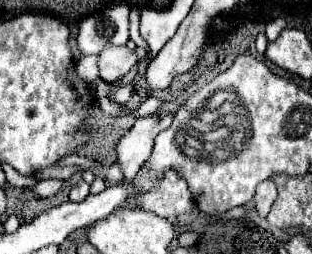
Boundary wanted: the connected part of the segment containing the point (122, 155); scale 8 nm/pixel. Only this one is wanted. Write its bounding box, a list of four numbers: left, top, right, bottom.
[117,115,173,181]

